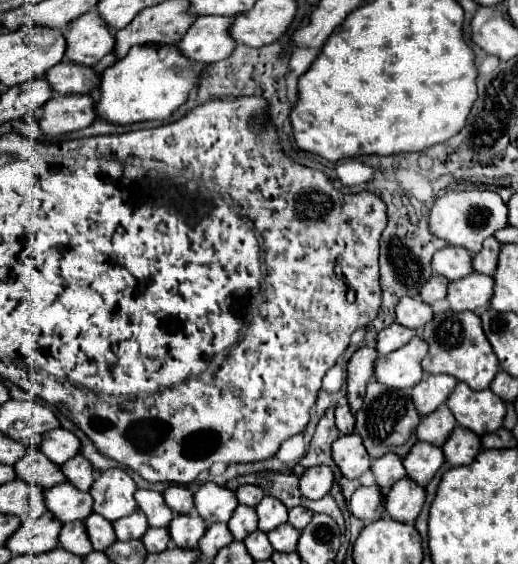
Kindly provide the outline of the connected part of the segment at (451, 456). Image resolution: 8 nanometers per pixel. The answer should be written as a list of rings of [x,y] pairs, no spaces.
[[[456,426],[448,436],[448,440],[444,442],[442,452],[444,460],[450,466],[466,466],[480,452],[480,438],[470,434],[470,430],[462,430],[460,426]]]

